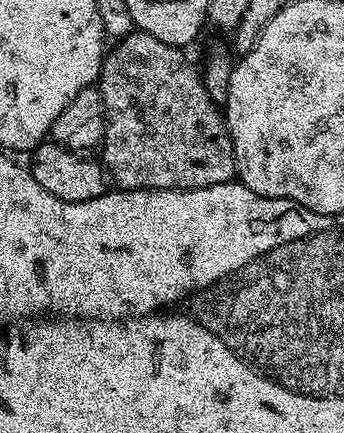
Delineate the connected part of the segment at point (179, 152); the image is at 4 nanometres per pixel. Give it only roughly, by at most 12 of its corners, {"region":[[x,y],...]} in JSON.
{"region":[[185,49],[109,51],[102,163],[117,189],[237,179]]}

